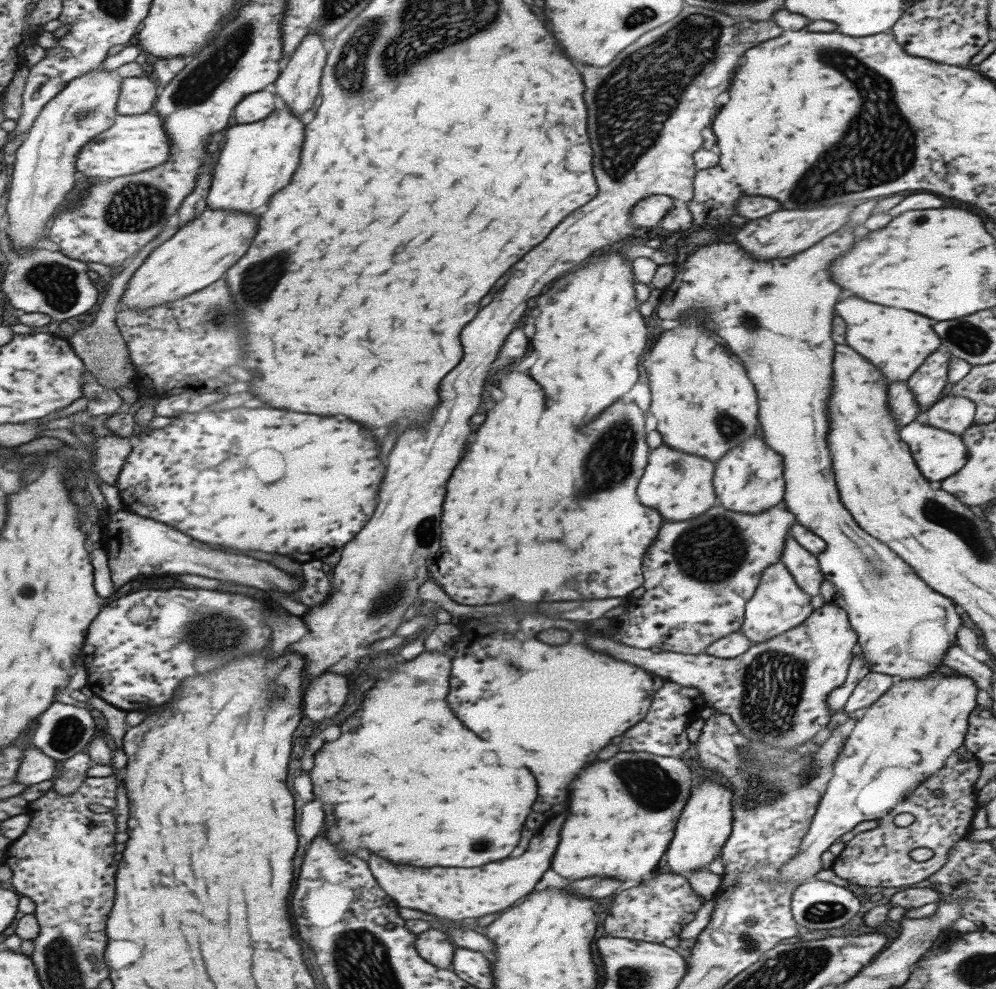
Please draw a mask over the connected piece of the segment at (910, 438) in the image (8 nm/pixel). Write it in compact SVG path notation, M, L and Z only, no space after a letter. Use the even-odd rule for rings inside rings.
M913 420L911 424L899 428L899 438L909 446L909 452L919 468L919 472L929 480L939 480L943 482L945 478L957 474L965 462L969 460L969 452L965 448L965 442L961 438L961 434L943 430L943 428L935 428L931 424L925 424L923 420Z

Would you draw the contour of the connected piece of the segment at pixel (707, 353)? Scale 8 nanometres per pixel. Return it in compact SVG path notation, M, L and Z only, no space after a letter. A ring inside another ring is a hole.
M689 318L673 330L663 330L655 342L655 348L643 356L643 364L649 372L649 412L655 416L655 430L661 434L663 446L717 464L727 450L743 444L753 436L759 436L759 402L757 392L751 386L753 382L749 382L749 376L745 376L741 364L729 360L729 356L721 350L717 336L697 326L697 320Z

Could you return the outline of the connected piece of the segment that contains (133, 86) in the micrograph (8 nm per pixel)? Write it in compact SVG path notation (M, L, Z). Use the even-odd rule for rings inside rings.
M141 76L141 78L123 78L115 112L119 116L147 114L157 96L159 96L159 86L153 84L151 78L145 78L145 76Z

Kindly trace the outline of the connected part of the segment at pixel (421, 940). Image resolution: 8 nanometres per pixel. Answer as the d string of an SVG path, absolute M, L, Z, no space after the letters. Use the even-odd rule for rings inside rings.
M425 930L415 934L415 950L423 960L427 960L429 964L437 968L451 966L449 962L453 956L453 946L447 942L445 932Z

